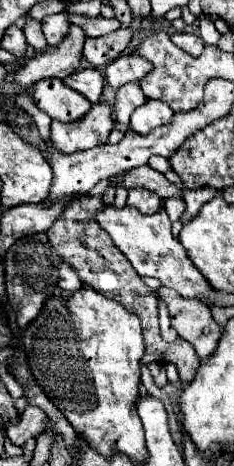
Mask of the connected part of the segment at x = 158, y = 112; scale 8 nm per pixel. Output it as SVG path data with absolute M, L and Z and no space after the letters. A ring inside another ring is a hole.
M147 101L145 105L141 105L133 111L131 129L145 135L151 129L161 127L163 123L169 123L171 117L173 117L173 111L163 101Z

